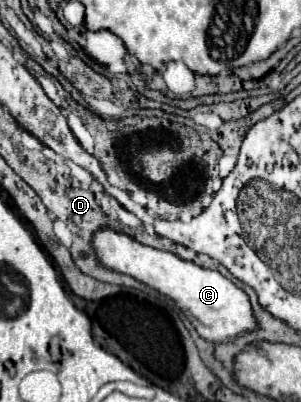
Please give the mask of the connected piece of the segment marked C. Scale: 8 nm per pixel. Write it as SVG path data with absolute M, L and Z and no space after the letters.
M112 228L96 230L92 234L90 244L96 252L100 266L120 274L128 274L144 282L146 286L174 300L180 310L190 312L198 322L202 322L206 326L206 328L198 328L198 334L202 338L210 342L226 342L246 330L256 328L256 320L254 320L252 306L248 302L246 292L242 292L234 282L230 282L218 270L208 270L208 268L196 266L194 262L182 260L172 252L140 244L136 238L116 232Z

